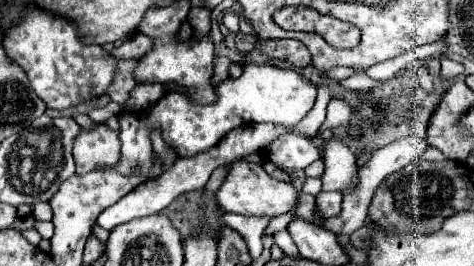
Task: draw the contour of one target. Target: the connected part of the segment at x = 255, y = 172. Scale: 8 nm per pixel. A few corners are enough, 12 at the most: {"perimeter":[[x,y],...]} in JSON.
{"perimeter":[[236,159],[216,191],[228,213],[276,217],[298,191]]}

